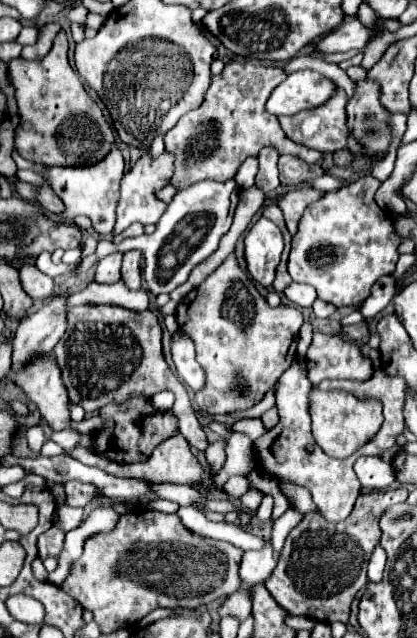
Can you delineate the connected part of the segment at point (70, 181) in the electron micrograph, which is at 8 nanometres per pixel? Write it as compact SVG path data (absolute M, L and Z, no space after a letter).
M113 147L105 159L93 165L79 165L79 167L47 167L39 173L47 185L55 191L55 195L63 201L65 209L59 213L63 221L71 221L77 215L87 215L93 223L93 229L101 235L111 235L115 225L115 207L119 201L119 181L123 177L123 155L117 147Z

